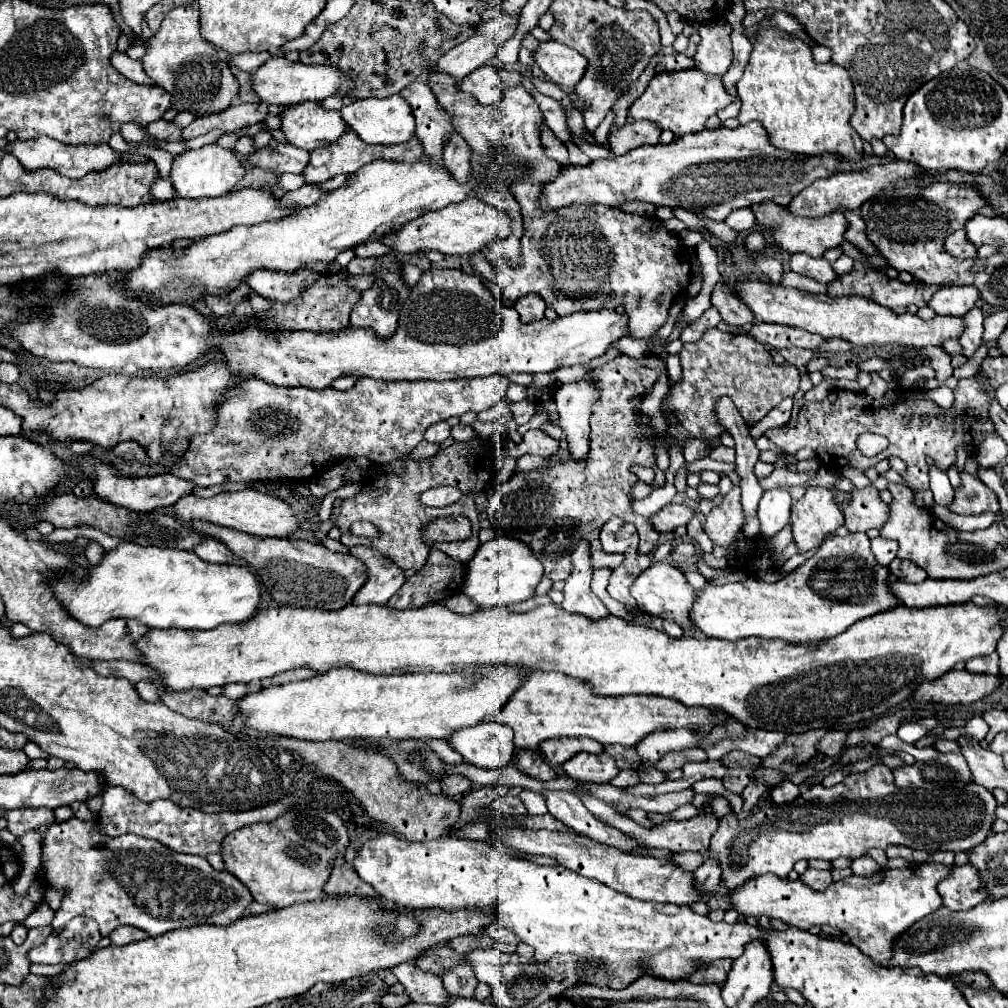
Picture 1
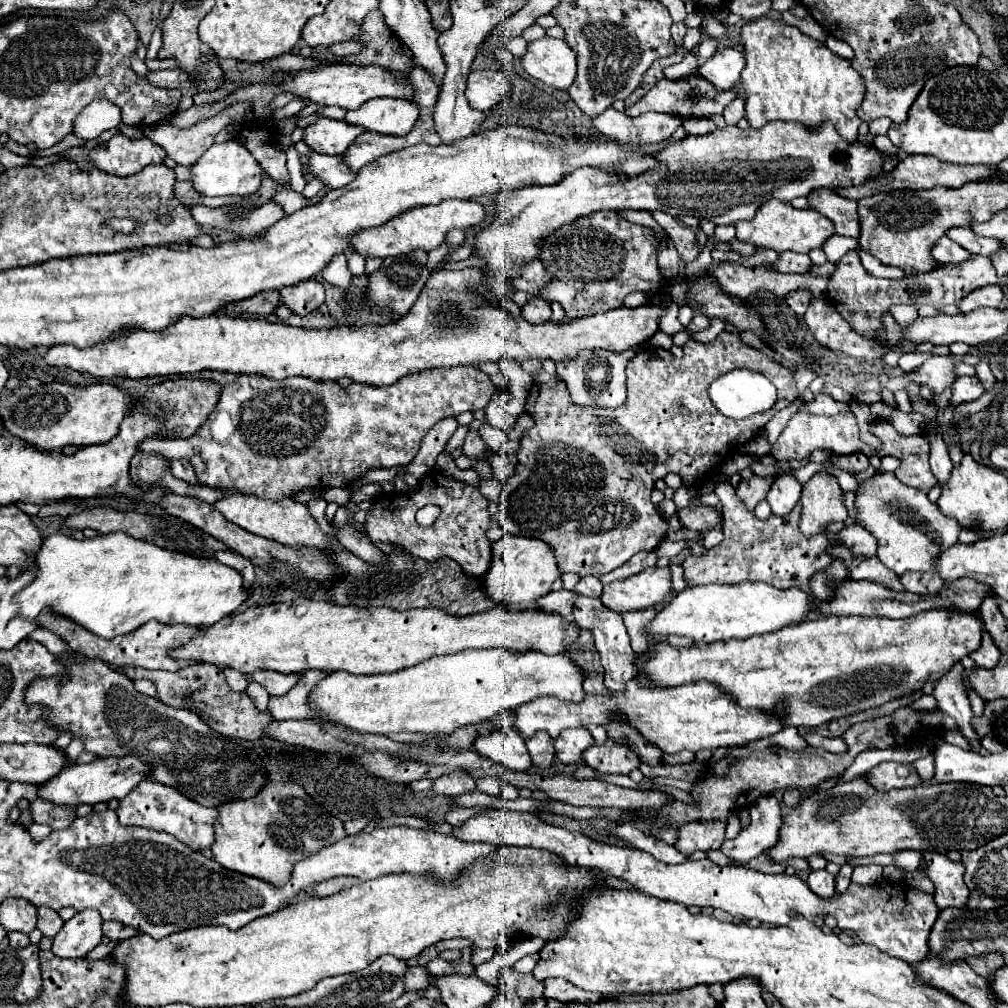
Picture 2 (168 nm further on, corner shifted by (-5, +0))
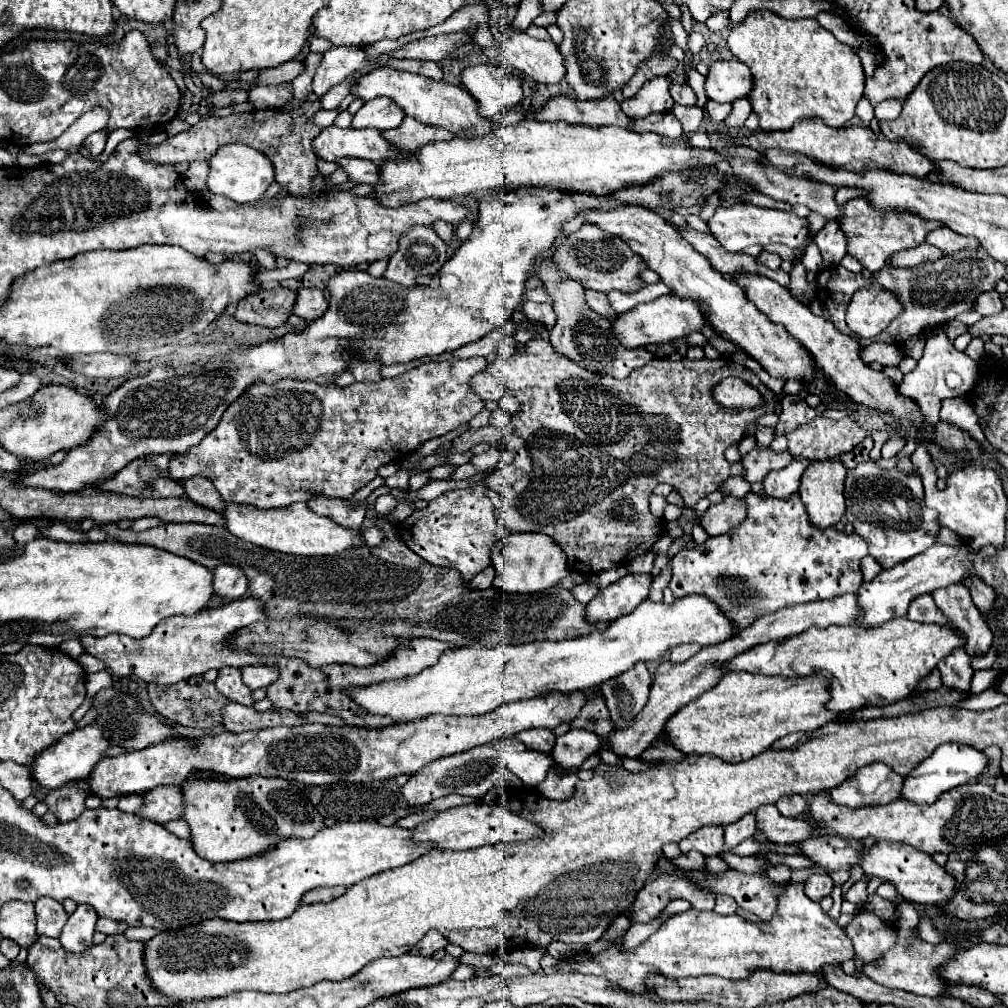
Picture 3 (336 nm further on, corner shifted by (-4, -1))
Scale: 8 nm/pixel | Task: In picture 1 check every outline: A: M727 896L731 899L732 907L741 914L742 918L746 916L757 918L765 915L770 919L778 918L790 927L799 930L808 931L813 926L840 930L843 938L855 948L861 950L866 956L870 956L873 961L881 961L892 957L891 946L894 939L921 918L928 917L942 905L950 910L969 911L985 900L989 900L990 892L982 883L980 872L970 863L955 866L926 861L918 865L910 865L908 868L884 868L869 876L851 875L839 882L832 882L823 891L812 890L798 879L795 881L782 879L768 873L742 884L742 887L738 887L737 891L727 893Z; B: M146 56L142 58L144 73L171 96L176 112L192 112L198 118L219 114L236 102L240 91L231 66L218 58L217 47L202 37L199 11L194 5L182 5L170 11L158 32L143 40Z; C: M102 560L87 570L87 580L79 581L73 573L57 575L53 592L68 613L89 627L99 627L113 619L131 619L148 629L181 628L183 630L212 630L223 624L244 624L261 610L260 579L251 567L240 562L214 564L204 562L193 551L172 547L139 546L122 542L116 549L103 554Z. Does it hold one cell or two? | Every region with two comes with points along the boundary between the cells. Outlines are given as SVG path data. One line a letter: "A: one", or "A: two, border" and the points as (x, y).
A: two, border (953, 865), (951, 873), (936, 888), (943, 904)
B: one
C: one

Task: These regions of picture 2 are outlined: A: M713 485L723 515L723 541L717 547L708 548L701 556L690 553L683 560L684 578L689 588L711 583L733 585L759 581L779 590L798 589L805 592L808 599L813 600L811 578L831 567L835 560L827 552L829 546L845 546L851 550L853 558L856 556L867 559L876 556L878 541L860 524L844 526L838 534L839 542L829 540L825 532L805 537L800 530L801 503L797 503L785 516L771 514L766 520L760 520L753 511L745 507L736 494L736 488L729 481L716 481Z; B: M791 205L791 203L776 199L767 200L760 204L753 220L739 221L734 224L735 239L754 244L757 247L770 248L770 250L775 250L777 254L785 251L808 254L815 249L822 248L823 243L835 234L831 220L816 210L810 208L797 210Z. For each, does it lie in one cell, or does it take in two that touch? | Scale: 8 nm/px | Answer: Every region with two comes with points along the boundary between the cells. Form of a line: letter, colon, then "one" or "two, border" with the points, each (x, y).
A: one
B: one

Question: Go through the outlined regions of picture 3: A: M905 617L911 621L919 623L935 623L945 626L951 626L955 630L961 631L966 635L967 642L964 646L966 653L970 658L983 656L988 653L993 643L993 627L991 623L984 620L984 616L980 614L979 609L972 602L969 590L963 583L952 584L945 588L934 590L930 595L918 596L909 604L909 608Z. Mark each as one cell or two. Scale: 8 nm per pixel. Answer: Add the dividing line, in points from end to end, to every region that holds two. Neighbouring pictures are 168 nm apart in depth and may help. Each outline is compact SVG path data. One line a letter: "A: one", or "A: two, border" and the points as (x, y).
A: two, border (929, 595), (939, 609), (950, 624)

